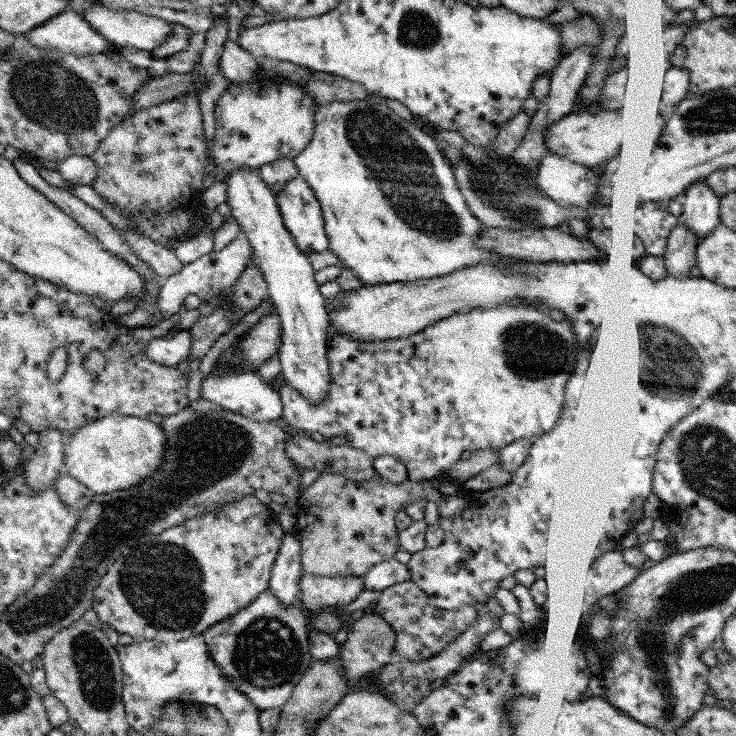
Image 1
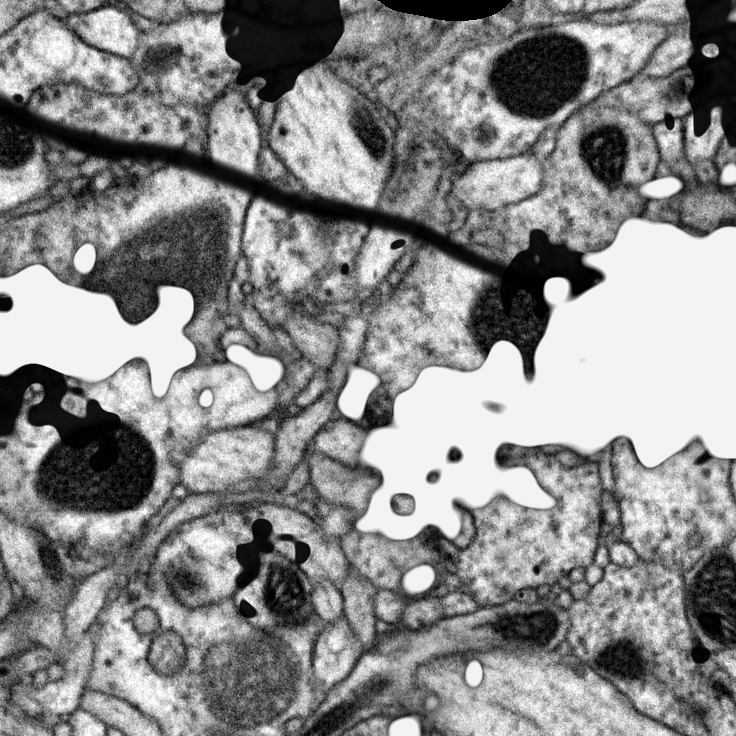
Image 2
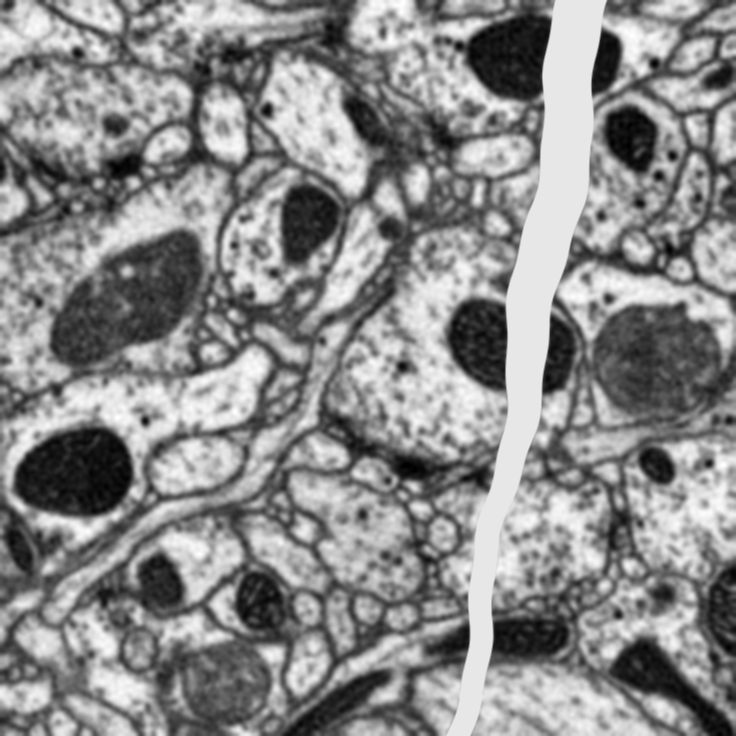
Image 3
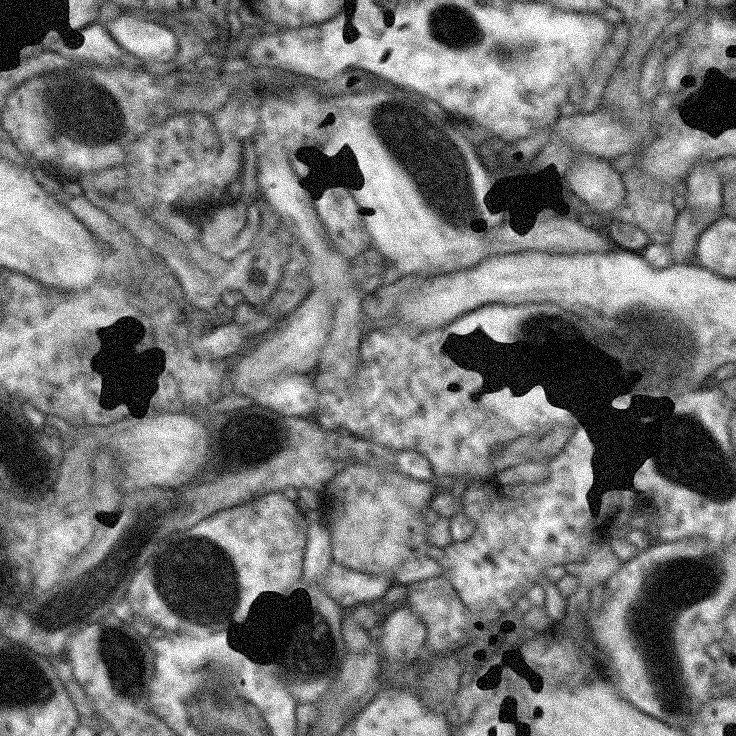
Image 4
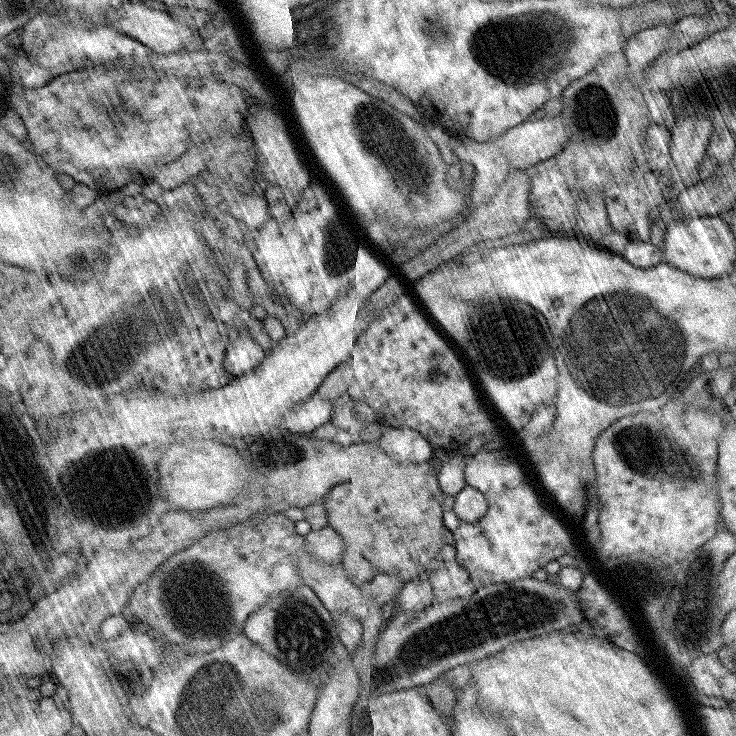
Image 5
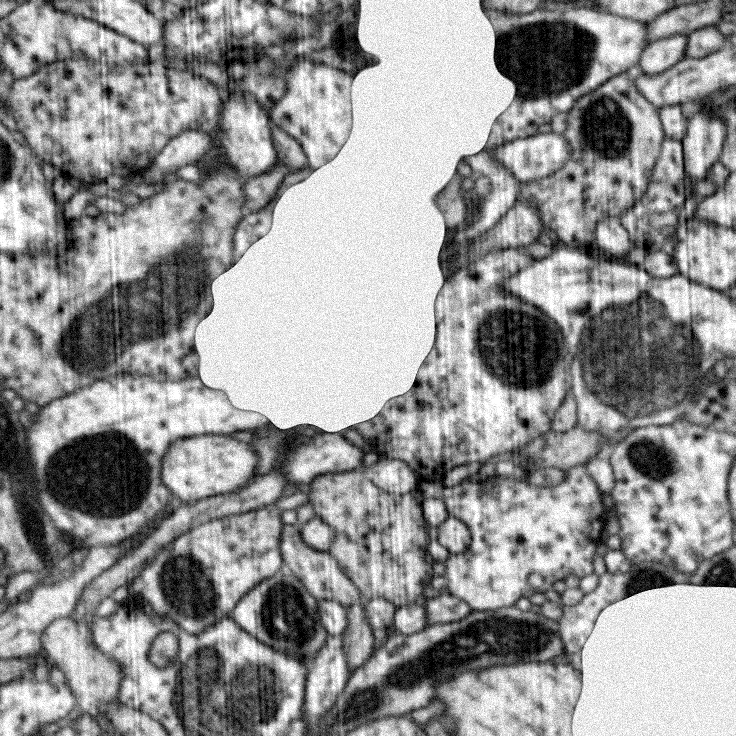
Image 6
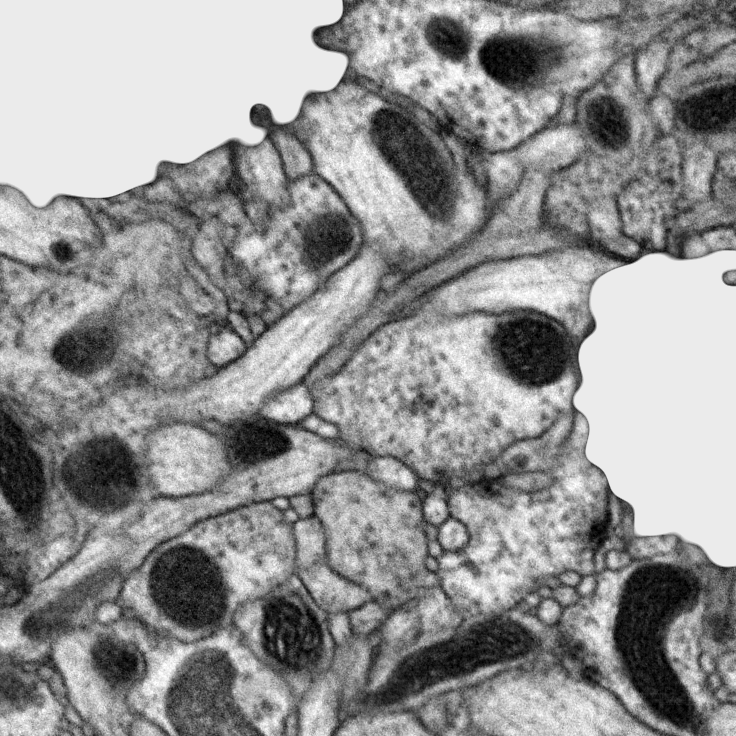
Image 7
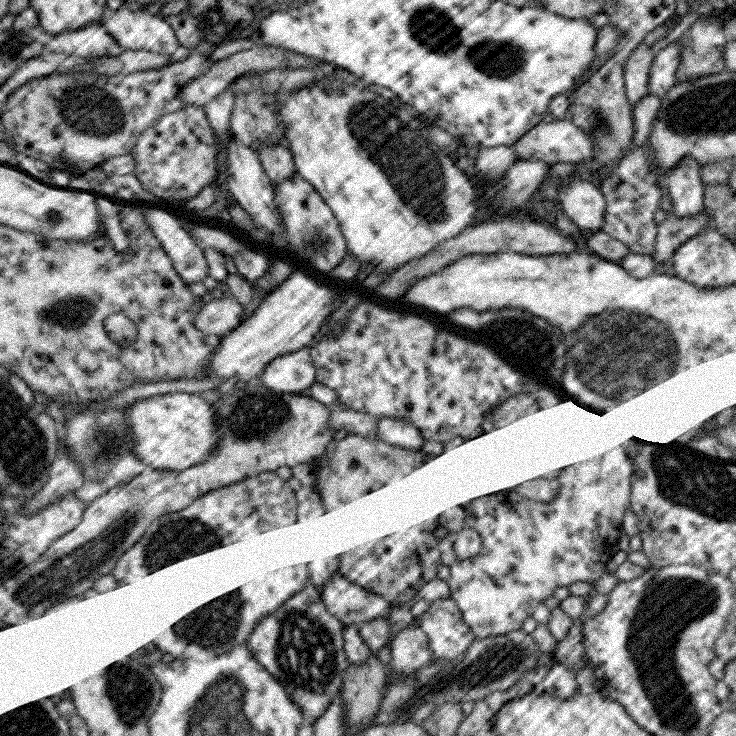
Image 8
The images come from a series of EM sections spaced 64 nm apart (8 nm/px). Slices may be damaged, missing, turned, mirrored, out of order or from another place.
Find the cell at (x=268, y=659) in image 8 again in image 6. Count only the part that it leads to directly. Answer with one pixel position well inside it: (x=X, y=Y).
(x=281, y=612)

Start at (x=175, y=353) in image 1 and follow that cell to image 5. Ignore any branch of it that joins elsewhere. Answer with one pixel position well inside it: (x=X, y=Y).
(x=244, y=354)

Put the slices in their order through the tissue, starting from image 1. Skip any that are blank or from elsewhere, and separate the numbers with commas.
1, 4, 8, 7, 5, 6, 3, 2

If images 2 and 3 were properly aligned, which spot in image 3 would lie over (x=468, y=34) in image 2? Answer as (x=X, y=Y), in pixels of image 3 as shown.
(x=452, y=13)

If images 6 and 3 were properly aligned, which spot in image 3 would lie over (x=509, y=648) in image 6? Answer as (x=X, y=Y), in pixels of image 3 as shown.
(x=520, y=650)

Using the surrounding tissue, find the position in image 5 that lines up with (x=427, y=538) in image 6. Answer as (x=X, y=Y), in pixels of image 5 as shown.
(x=442, y=509)

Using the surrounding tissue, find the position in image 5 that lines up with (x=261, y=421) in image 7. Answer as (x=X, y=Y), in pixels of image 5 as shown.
(x=274, y=432)

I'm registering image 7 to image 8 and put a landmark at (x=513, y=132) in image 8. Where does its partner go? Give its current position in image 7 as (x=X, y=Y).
(x=525, y=134)

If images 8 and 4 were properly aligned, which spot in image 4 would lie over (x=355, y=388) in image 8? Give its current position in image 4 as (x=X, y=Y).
(x=361, y=417)

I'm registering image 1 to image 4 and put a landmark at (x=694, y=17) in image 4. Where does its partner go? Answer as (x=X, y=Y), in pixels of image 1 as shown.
(x=700, y=27)

